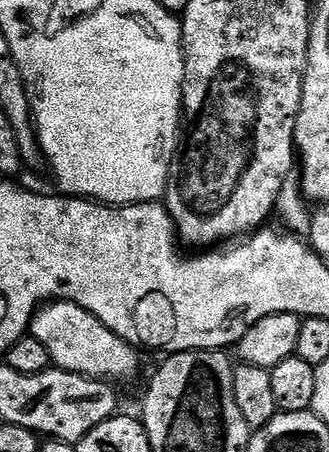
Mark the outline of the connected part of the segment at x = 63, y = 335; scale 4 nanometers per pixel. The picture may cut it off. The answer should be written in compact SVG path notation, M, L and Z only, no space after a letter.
M55 302L41 306L32 319L30 333L46 345L49 360L61 371L85 375L88 379L117 381L130 378L140 367L137 348L106 329L98 317L73 303Z

